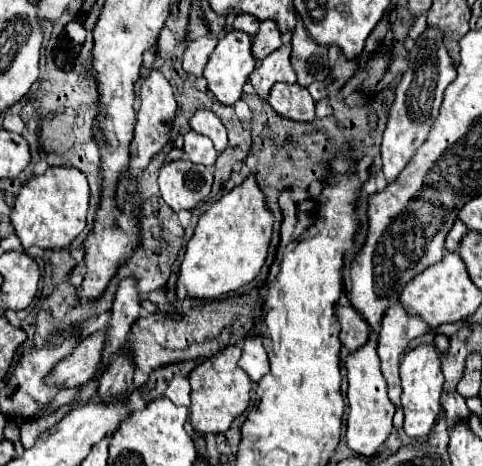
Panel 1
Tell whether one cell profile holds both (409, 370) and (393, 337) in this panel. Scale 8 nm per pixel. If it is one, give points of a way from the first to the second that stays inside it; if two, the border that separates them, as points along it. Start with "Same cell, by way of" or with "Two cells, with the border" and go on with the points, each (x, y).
Two cells, with the border (402, 409), (400, 399), (402, 388), (400, 385), (399, 366), (402, 362), (402, 357), (404, 354)

